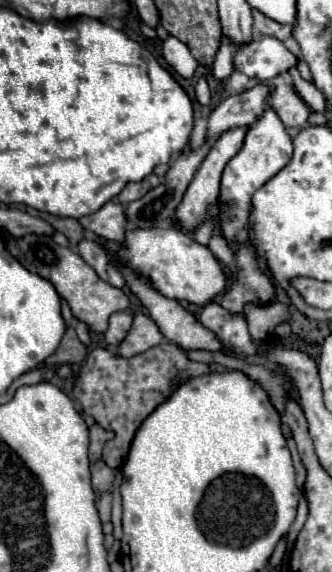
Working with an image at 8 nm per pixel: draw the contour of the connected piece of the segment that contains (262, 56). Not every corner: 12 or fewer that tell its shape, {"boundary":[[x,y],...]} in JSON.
{"boundary":[[264,35],[236,45],[234,69],[268,81],[298,63]]}

